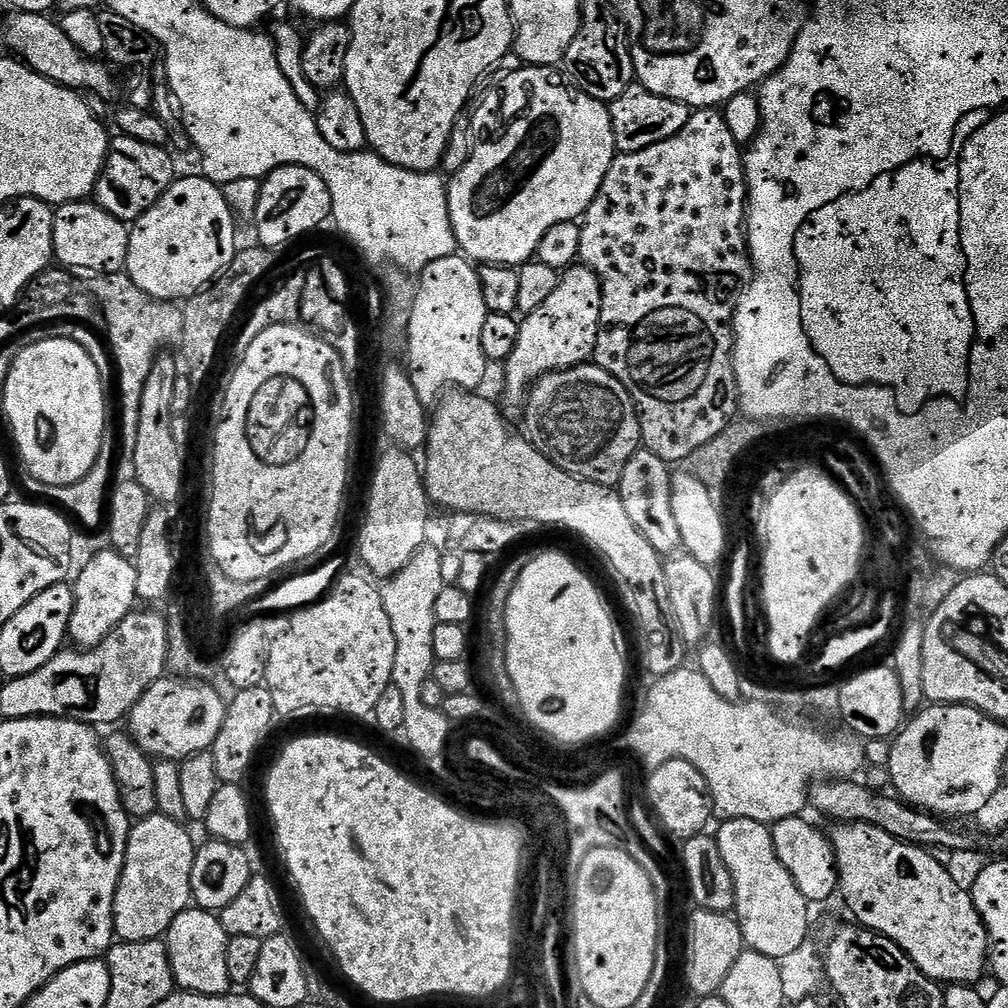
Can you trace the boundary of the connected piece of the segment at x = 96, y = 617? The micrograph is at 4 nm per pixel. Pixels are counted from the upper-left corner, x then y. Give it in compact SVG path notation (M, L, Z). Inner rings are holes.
M107 550L108 552L100 552L97 556L92 556L84 564L84 569L80 573L77 571L74 576L74 614L70 618L70 626L68 627L67 639L72 640L73 645L79 646L81 649L93 648L98 646L98 642L105 640L119 624L127 618L130 613L137 607L138 597L138 574L136 573L135 563L129 557L122 555L115 550Z

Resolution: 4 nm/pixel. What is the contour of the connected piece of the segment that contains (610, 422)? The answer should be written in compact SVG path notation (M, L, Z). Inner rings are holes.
M594 362L540 377L524 406L523 431L532 445L565 472L595 484L619 485L626 462L641 447L636 403L618 378Z

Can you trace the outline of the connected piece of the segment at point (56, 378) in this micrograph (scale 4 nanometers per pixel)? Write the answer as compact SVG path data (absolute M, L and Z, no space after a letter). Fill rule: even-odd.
M56 334L56 336L50 337L49 340L40 338L37 339L36 343L26 346L26 350L22 350L22 354L18 354L18 358L14 358L14 362L10 366L10 374L2 385L2 392L4 392L4 412L8 415L8 424L12 427L12 436L16 439L16 448L20 451L25 466L28 467L26 469L27 475L54 486L66 486L78 482L91 470L98 458L100 449L105 447L106 444L106 440L104 440L104 423L108 420L108 408L104 405L106 393L102 386L102 378L98 378L98 366L94 366L94 358L90 358L90 354L86 354L86 350L82 350L82 346L78 346L78 342L67 340L63 334Z

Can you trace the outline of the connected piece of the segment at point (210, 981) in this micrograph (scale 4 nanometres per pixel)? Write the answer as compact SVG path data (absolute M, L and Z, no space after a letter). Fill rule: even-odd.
M189 906L180 912L166 933L168 957L175 987L186 992L197 992L203 996L229 995L233 985L230 982L230 974L226 974L228 938L228 932L221 926L217 913L206 912L195 906Z

